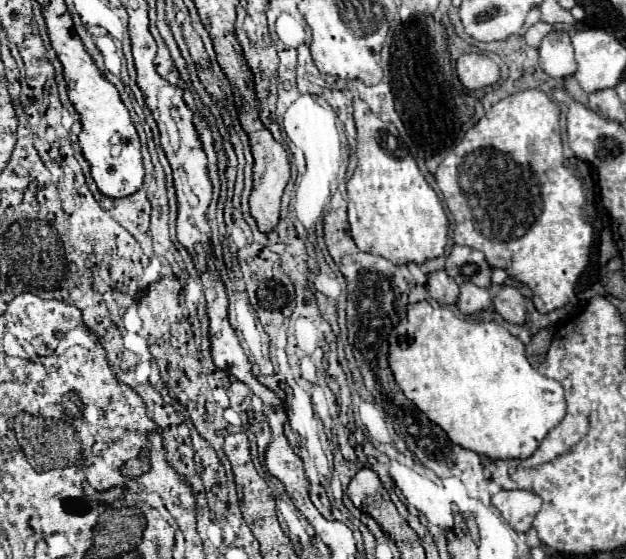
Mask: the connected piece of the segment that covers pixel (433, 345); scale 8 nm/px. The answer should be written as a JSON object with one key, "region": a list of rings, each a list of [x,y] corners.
{"region":[[[427,300],[419,302],[419,304],[411,304],[407,306],[407,320],[401,320],[387,336],[387,342],[389,342],[389,368],[395,376],[395,382],[399,384],[399,388],[403,390],[403,394],[431,420],[435,422],[437,426],[441,426],[449,440],[453,444],[459,444],[467,450],[473,450],[477,452],[479,456],[491,456],[491,458],[527,458],[531,456],[543,442],[543,438],[547,436],[549,430],[553,430],[565,416],[565,390],[559,382],[551,380],[551,378],[545,378],[541,376],[537,370],[531,368],[529,360],[525,358],[525,346],[519,338],[515,338],[507,328],[501,326],[501,322],[505,321],[496,311],[492,309],[482,314],[475,315],[473,317],[465,317],[455,305],[446,306],[431,306]]]}

